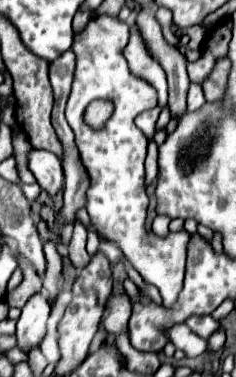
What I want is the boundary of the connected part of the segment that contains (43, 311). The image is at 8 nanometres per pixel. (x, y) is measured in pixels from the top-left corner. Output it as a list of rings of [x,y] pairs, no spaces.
[[[44,294],[32,296],[26,306],[22,308],[22,314],[16,324],[16,340],[18,348],[28,354],[32,348],[40,346],[42,338],[46,336],[46,320],[50,316],[50,304]]]

